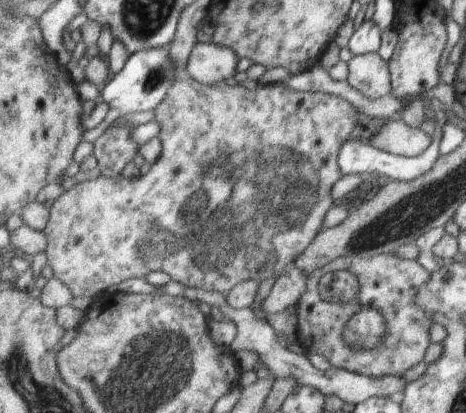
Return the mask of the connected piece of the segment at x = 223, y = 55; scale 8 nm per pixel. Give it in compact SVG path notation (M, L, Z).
M214 42L198 43L190 55L185 75L202 84L215 85L233 78L238 60L233 48Z

